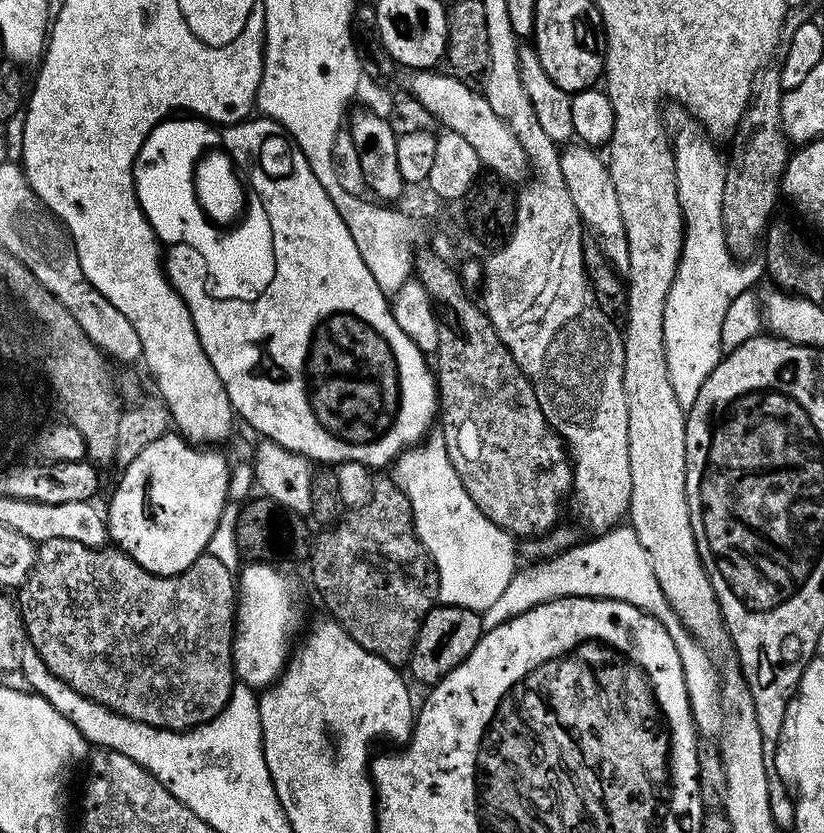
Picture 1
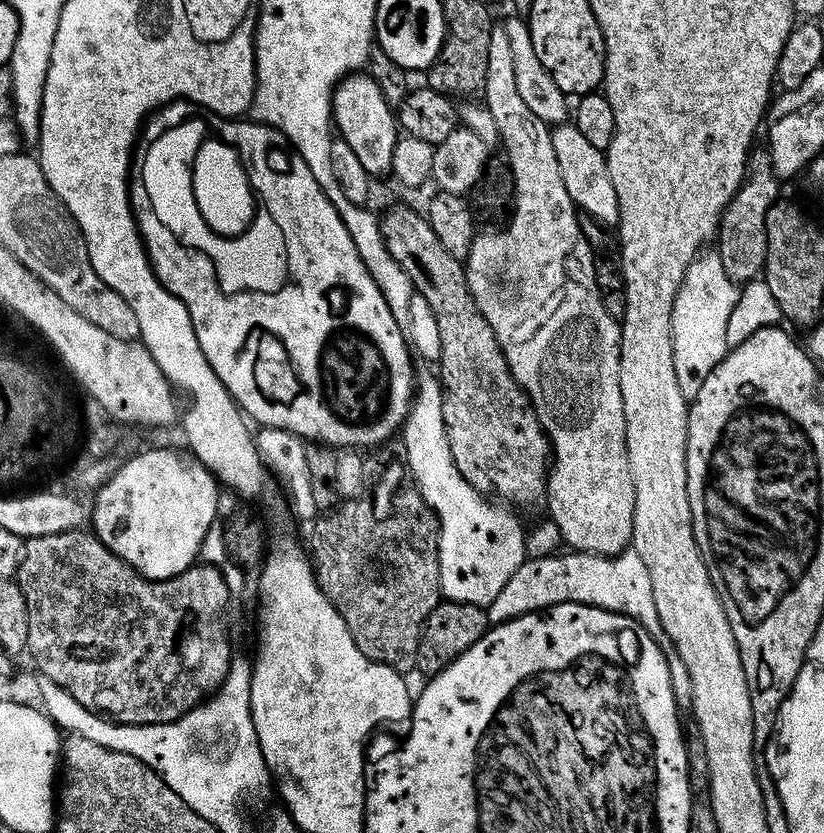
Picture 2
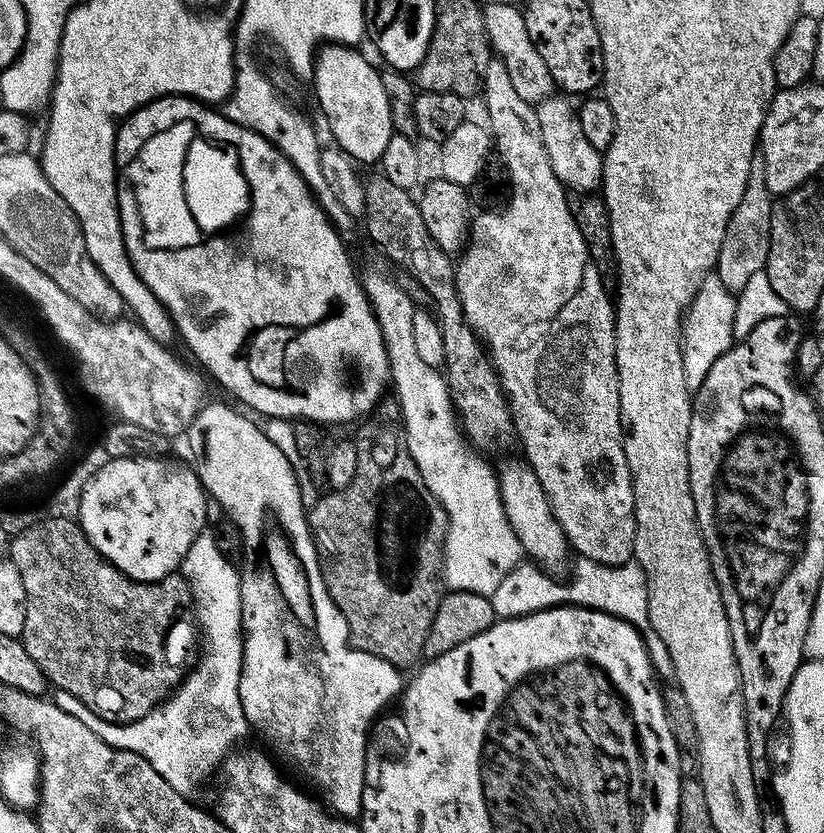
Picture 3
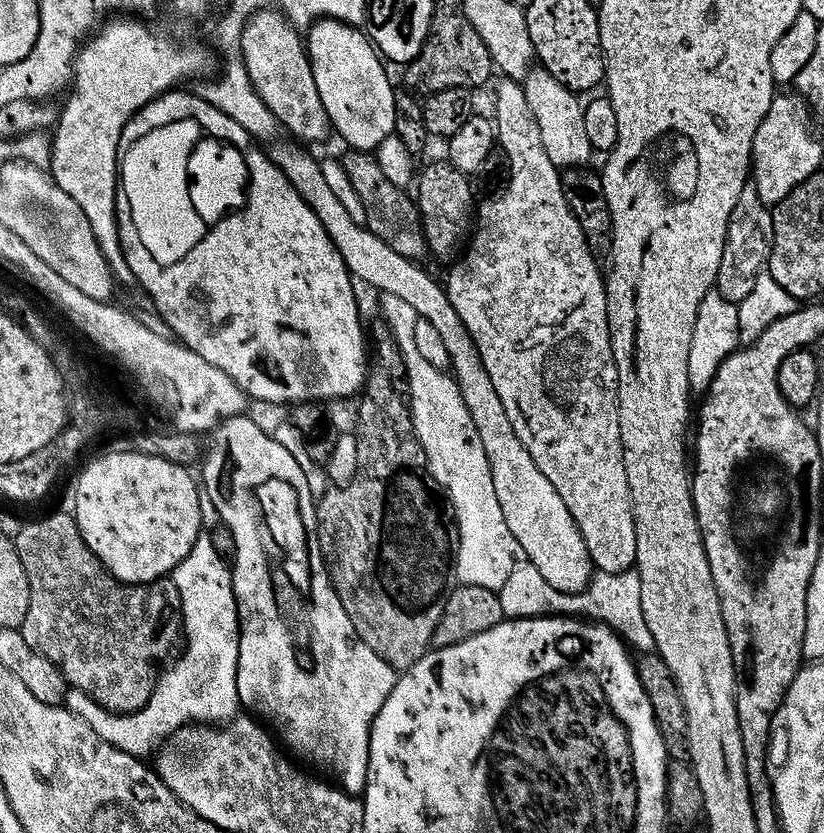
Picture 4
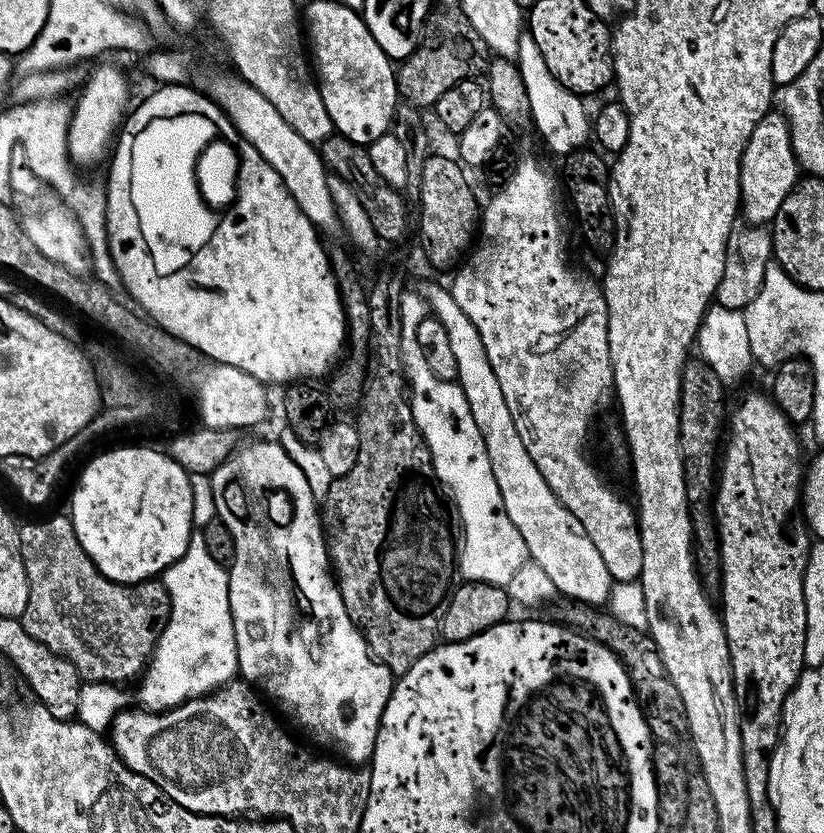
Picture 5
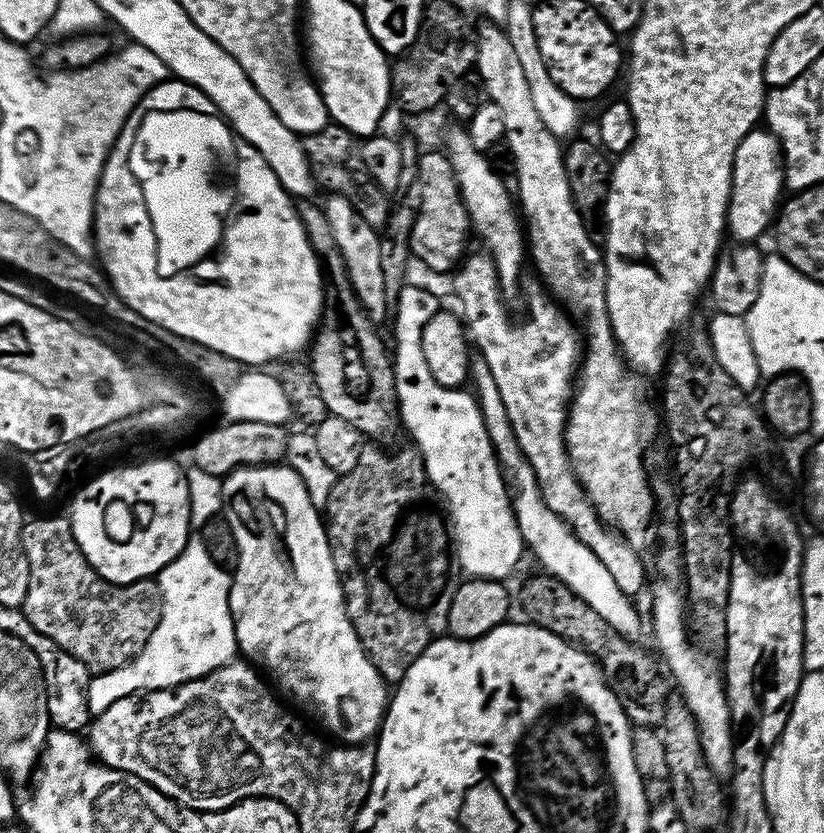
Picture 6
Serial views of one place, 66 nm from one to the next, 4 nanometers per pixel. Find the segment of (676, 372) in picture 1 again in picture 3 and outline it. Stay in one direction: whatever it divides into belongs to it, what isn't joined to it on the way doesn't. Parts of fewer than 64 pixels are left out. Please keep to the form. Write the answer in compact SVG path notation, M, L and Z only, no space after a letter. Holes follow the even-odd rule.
M708 278L700 288L700 292L689 306L686 317L683 320L682 370L689 389L700 387L706 374L710 374L710 366L723 352L727 352L734 343L732 324L736 321L737 298L717 278Z

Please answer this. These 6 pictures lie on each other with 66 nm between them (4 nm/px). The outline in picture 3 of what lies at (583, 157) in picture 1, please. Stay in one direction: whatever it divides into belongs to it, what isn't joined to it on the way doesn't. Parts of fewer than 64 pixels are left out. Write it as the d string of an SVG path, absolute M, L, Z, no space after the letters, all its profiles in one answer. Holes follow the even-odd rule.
M559 95L547 96L541 104L535 105L538 126L542 126L542 142L546 142L550 166L554 166L554 174L565 189L573 193L588 192L591 188L599 189L604 179L604 157L598 149L590 146L590 141L583 133L577 105L563 100L568 98Z

